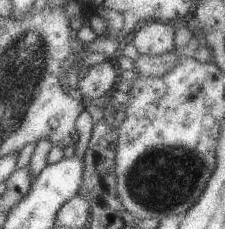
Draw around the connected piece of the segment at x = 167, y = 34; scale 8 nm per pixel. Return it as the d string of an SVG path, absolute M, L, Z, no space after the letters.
M163 21L140 24L133 34L131 44L139 55L159 55L174 48L174 29Z

